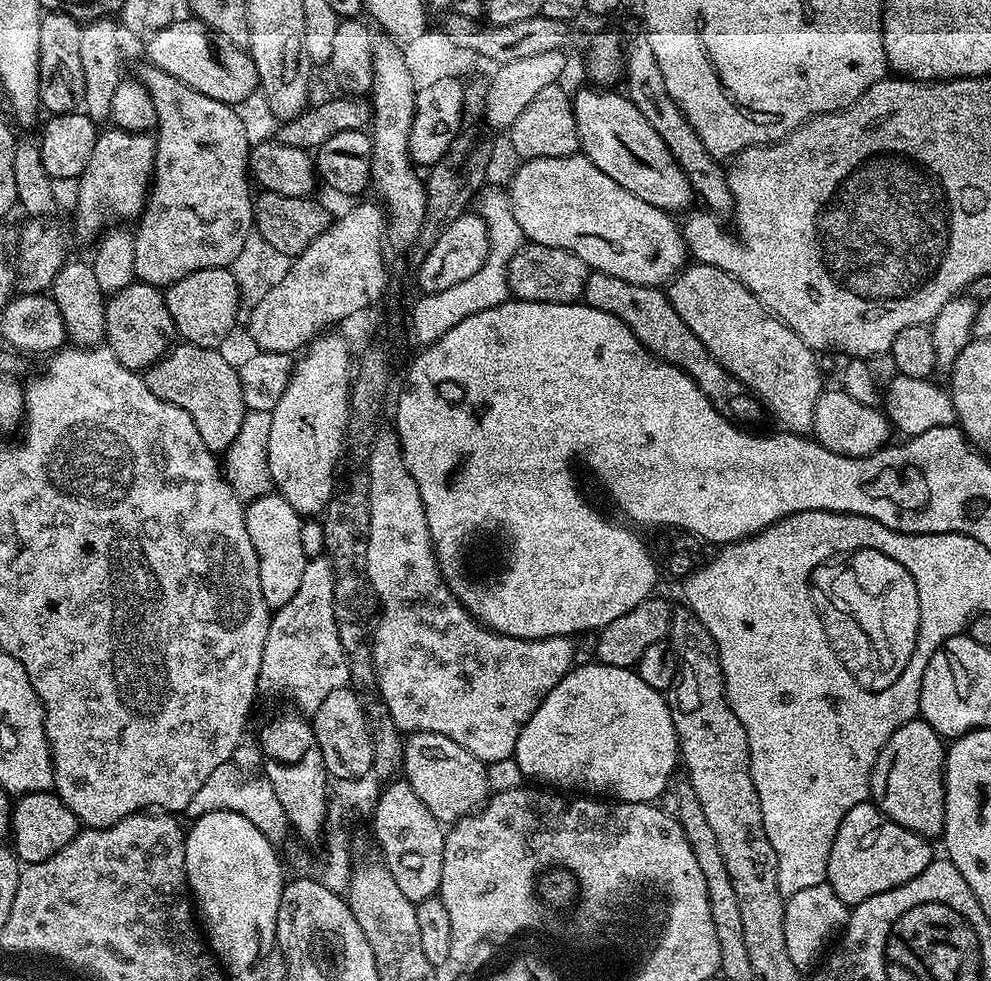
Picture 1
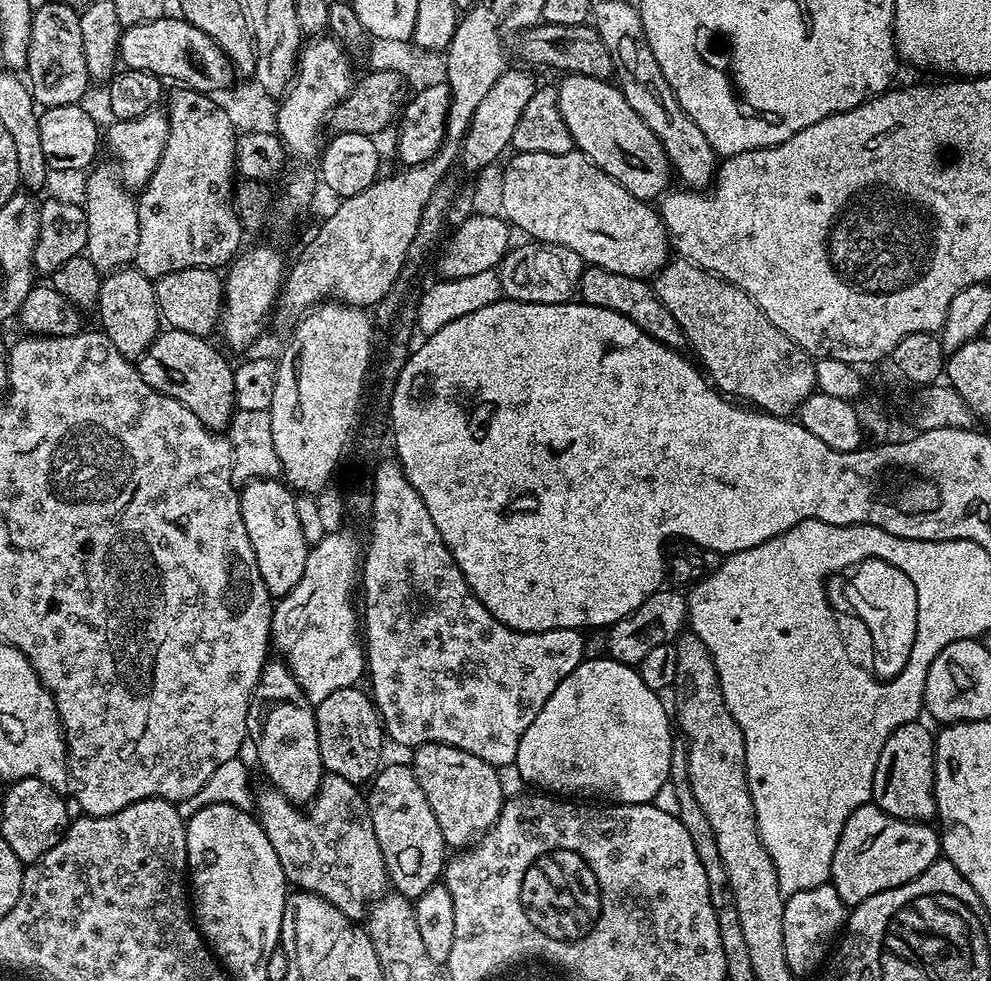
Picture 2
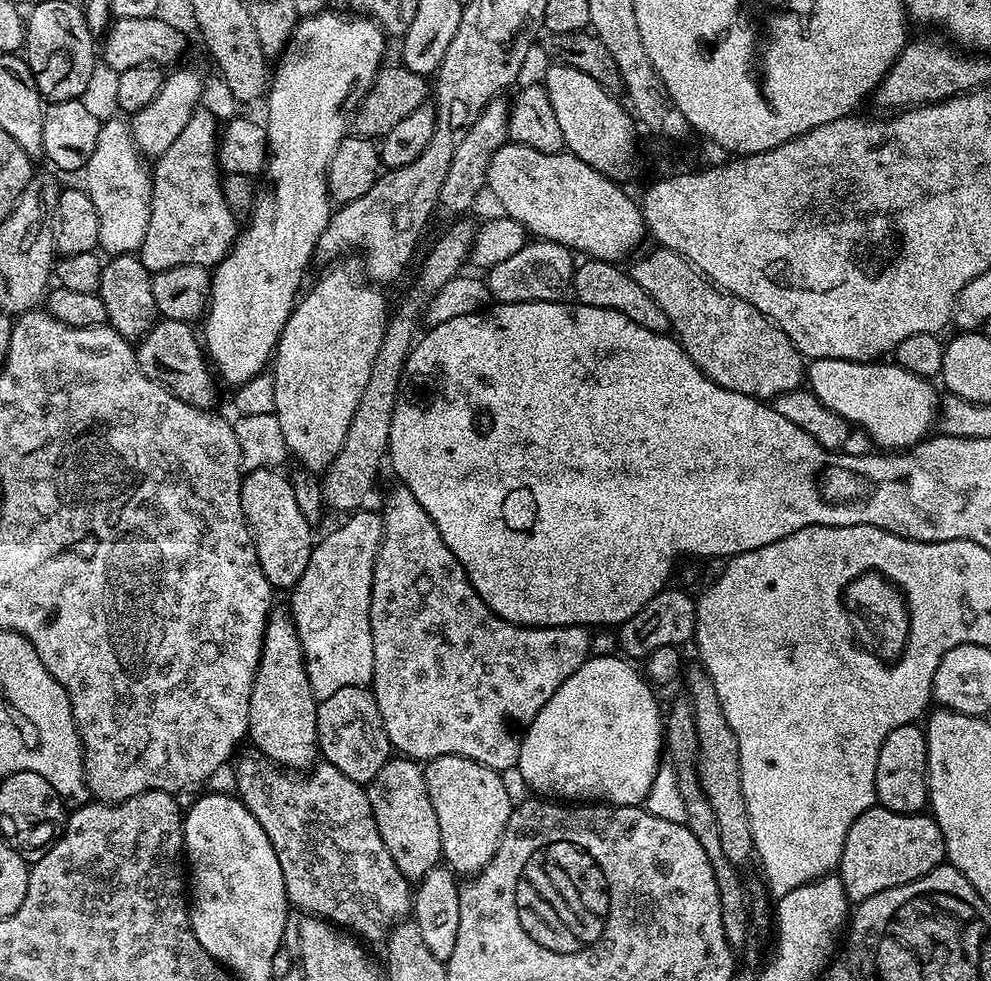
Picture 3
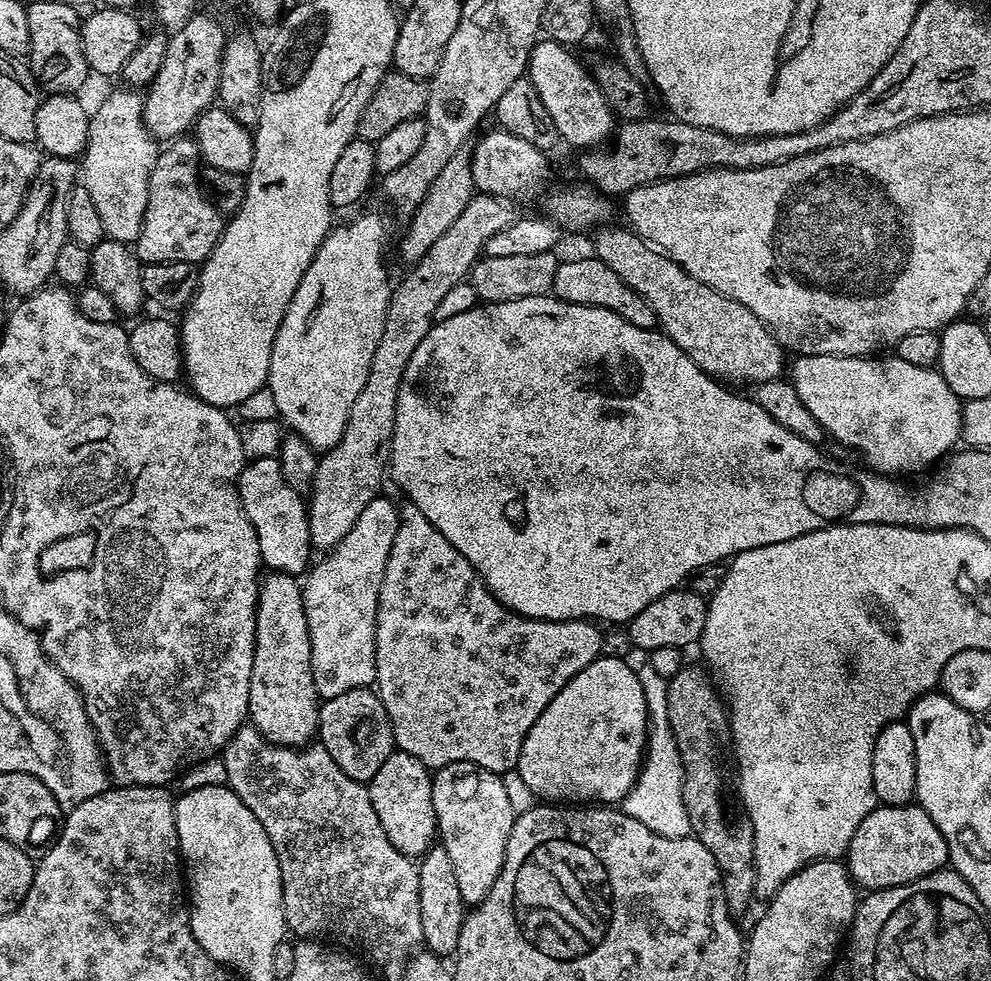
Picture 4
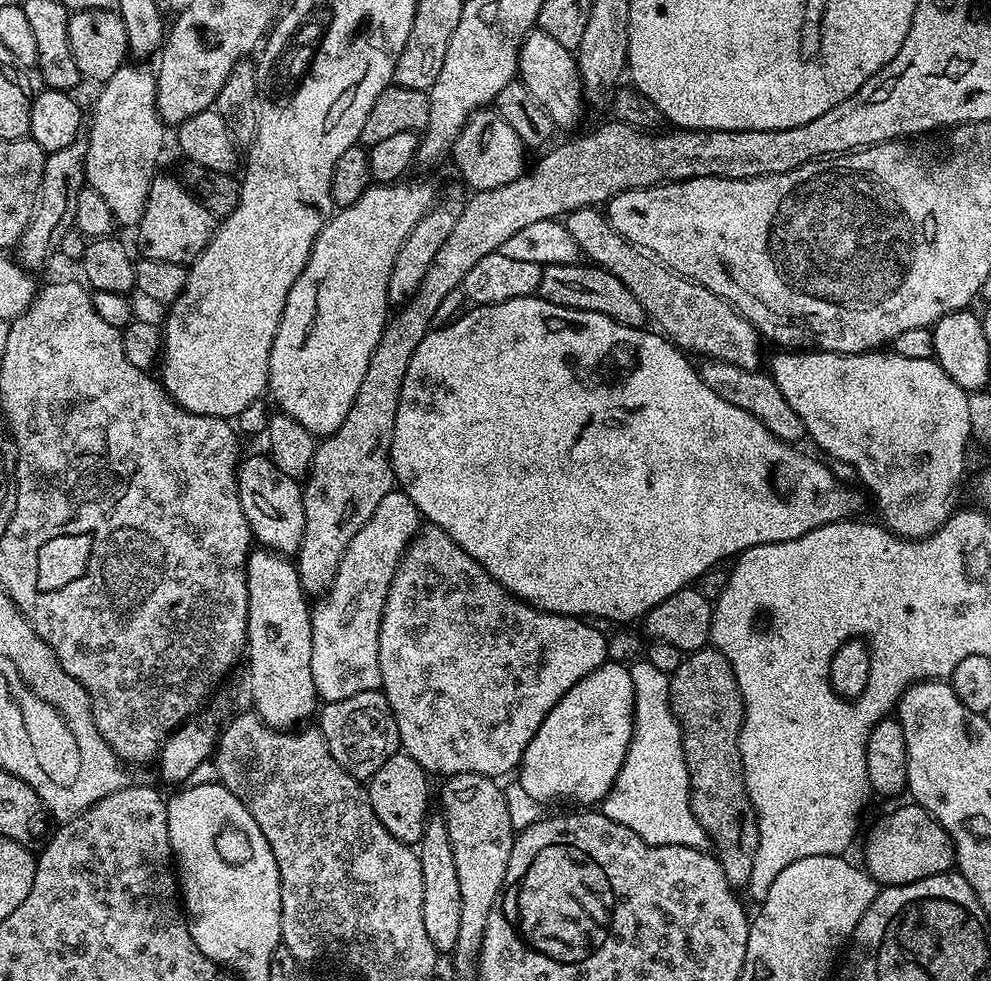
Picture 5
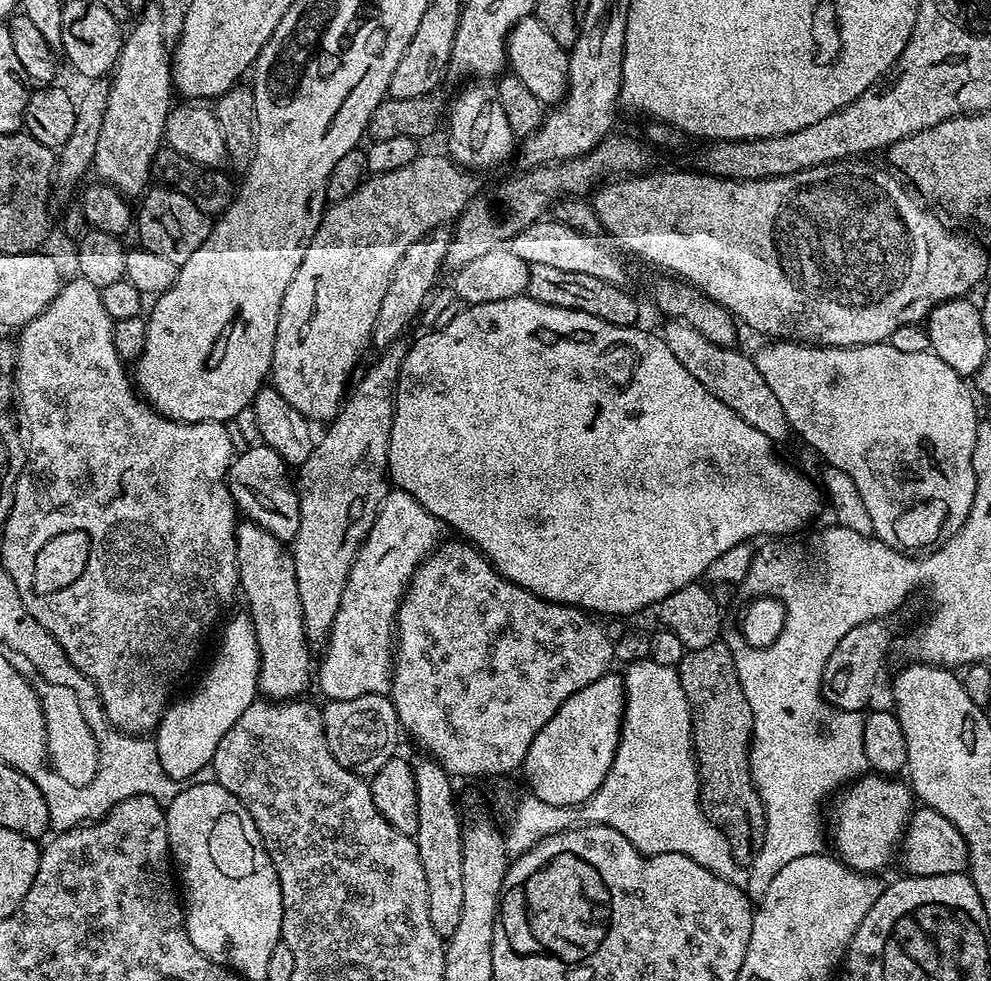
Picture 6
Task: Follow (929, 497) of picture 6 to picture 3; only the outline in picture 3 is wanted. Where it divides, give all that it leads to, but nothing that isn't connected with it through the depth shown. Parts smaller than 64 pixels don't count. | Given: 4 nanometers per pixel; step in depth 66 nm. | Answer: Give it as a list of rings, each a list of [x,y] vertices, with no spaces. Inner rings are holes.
[[[834,358],[813,360],[806,368],[806,384],[822,402],[822,406],[834,410],[834,414],[848,421],[849,425],[856,427],[857,424],[880,450],[912,448],[933,431],[938,420],[938,396],[936,400],[936,392],[932,389],[933,381],[918,374],[910,374],[910,370],[900,368],[894,362],[861,362]]]

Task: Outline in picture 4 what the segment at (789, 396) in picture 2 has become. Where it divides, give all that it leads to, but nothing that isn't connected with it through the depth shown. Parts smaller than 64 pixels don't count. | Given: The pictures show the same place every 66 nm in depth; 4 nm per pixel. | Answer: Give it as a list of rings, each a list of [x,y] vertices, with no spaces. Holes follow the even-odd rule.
[[[612,227],[597,231],[600,233],[591,248],[596,259],[606,262],[606,266],[610,266],[630,290],[642,294],[642,298],[650,302],[650,310],[654,310],[657,325],[664,335],[673,340],[707,376],[733,385],[755,386],[779,380],[785,375],[785,349],[773,338],[770,329],[742,306],[742,302],[734,302],[718,294],[718,290],[698,282],[698,278],[686,274],[678,262],[653,248],[627,227]]]

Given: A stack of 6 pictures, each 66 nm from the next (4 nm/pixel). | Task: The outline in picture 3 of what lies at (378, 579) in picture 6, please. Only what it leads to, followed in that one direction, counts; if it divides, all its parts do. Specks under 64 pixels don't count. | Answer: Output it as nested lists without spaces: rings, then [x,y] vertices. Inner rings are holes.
[[[379,511],[351,513],[329,536],[315,541],[306,574],[291,589],[290,615],[304,651],[310,690],[317,701],[345,686],[368,686],[374,670],[374,638],[370,630],[370,594],[374,562],[384,522]]]

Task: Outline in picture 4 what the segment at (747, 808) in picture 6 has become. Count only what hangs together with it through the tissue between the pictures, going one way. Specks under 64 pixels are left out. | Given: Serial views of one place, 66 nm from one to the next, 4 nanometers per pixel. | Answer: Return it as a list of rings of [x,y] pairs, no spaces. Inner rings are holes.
[[[685,666],[678,674],[674,674],[674,678],[668,681],[668,689],[666,690],[666,718],[672,727],[674,734],[674,742],[678,746],[678,754],[682,758],[682,770],[684,771],[684,781],[682,782],[682,802],[686,802],[686,818],[690,818],[690,826],[692,827],[692,835],[702,842],[702,846],[706,846],[706,850],[710,850],[710,854],[714,854],[714,862],[718,862],[718,870],[720,871],[720,885],[726,894],[726,906],[733,917],[740,918],[740,915],[747,910],[751,904],[754,904],[756,894],[756,863],[752,861],[754,858],[754,838],[752,837],[752,827],[747,818],[740,818],[737,824],[731,824],[728,821],[728,812],[724,809],[724,768],[720,765],[720,739],[725,739],[726,733],[729,731],[728,710],[725,701],[722,699],[721,693],[718,691],[717,685],[714,683],[713,677],[710,675],[709,669],[704,666],[700,668],[692,668]]]

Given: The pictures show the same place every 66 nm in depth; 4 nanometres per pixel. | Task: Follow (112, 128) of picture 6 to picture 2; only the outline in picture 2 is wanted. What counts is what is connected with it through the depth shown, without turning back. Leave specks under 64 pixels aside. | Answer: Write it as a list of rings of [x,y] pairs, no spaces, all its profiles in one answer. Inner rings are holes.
[[[96,166],[87,173],[88,181],[84,184],[82,207],[88,219],[88,241],[84,247],[90,262],[101,274],[115,272],[118,268],[127,268],[135,261],[138,254],[138,218],[137,197],[125,187],[115,167]]]

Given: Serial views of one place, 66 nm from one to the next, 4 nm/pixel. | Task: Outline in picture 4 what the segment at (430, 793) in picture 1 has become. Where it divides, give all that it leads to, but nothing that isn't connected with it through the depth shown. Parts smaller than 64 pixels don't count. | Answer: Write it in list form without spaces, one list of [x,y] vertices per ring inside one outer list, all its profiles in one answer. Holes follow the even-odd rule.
[[[450,762],[432,772],[432,801],[438,840],[446,850],[450,863],[454,865],[458,891],[461,892],[465,905],[478,905],[486,898],[486,894],[490,894],[490,886],[494,886],[502,870],[506,842],[510,842],[510,830],[518,815],[514,806],[510,806],[504,777],[501,773],[486,770],[474,762]]]

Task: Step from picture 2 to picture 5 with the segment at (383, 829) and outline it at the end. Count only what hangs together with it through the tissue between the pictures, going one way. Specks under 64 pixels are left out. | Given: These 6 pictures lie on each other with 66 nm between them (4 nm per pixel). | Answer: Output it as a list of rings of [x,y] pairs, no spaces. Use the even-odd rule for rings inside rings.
[[[398,750],[366,782],[366,791],[370,798],[370,806],[374,806],[374,814],[378,814],[378,822],[390,830],[398,842],[419,845],[422,834],[430,819],[428,813],[428,780],[429,773],[425,772],[414,758],[410,758],[403,750]]]

